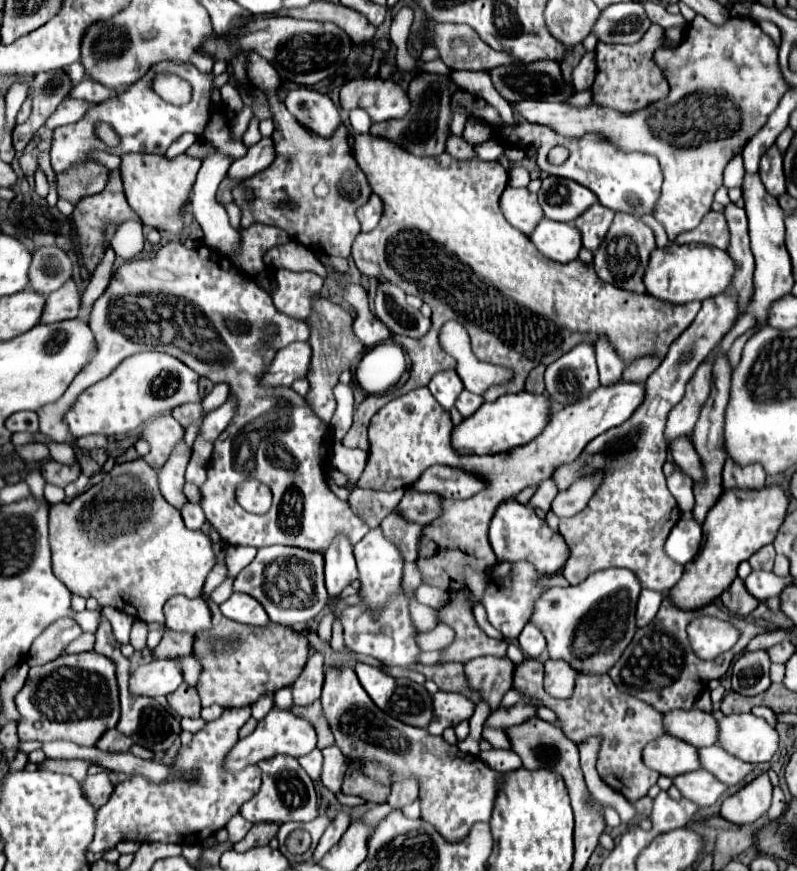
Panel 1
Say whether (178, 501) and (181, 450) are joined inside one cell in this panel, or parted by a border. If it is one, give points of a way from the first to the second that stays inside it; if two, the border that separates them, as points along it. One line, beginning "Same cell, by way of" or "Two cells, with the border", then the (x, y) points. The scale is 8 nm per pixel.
Same cell, by way of (169, 483)

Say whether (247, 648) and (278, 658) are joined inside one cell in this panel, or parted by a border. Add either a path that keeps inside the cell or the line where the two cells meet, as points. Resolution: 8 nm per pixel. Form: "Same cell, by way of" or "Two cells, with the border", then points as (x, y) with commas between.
Same cell, by way of (265, 646)

